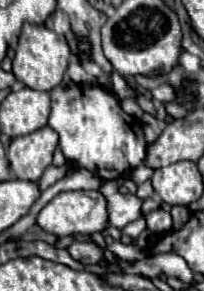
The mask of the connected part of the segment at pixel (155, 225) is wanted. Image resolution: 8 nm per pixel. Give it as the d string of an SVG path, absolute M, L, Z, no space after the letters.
M153 210L145 216L145 222L147 222L147 228L153 232L153 234L167 234L171 228L173 228L173 222L171 222L171 214L165 212L165 210Z

